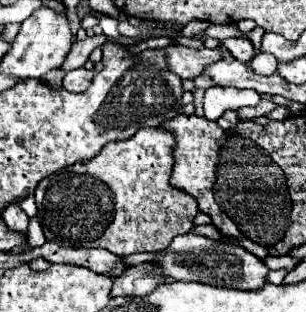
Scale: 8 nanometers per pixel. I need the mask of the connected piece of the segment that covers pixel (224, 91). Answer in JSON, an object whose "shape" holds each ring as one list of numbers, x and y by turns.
{"shape":[[212,86,204,94,204,116,208,120,218,120,226,110,238,110,242,106,256,106,260,102,260,92]]}

